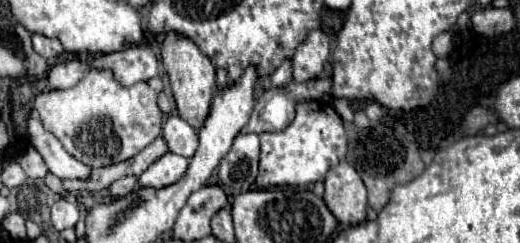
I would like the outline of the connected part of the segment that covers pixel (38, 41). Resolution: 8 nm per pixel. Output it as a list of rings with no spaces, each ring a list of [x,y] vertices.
[[[37,33],[33,35],[33,49],[35,49],[41,57],[45,57],[45,59],[57,57],[57,55],[61,55],[61,53],[65,51],[59,39],[49,39],[49,37],[37,35]]]

